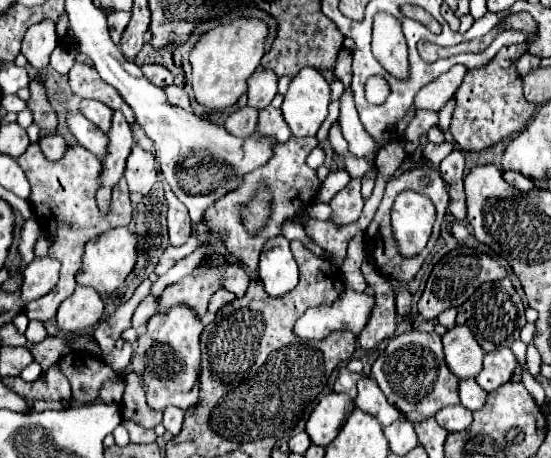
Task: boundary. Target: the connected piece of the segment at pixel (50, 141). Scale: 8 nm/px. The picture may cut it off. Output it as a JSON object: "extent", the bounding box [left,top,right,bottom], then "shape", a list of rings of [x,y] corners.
{"extent":[38,132,66,160],"shape":[[[52,132],[52,134],[40,136],[38,146],[48,160],[60,160],[64,156],[64,150],[66,150],[66,140],[60,134]]]}

